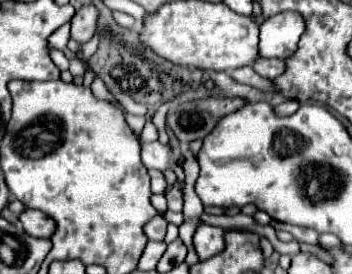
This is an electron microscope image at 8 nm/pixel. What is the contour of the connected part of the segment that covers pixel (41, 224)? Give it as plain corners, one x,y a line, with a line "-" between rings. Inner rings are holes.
24,209
20,215
18,215
24,231
32,237
50,237
54,233
54,221
42,213
42,211
36,211
36,209

